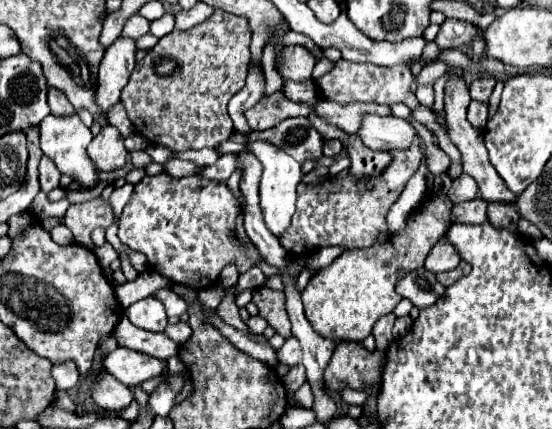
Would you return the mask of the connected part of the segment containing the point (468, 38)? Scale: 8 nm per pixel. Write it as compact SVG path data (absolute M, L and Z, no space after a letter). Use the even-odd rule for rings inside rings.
M446 18L446 22L440 26L440 32L436 36L436 44L440 46L440 50L460 48L472 42L476 36L478 36L478 26L474 26L472 22Z

